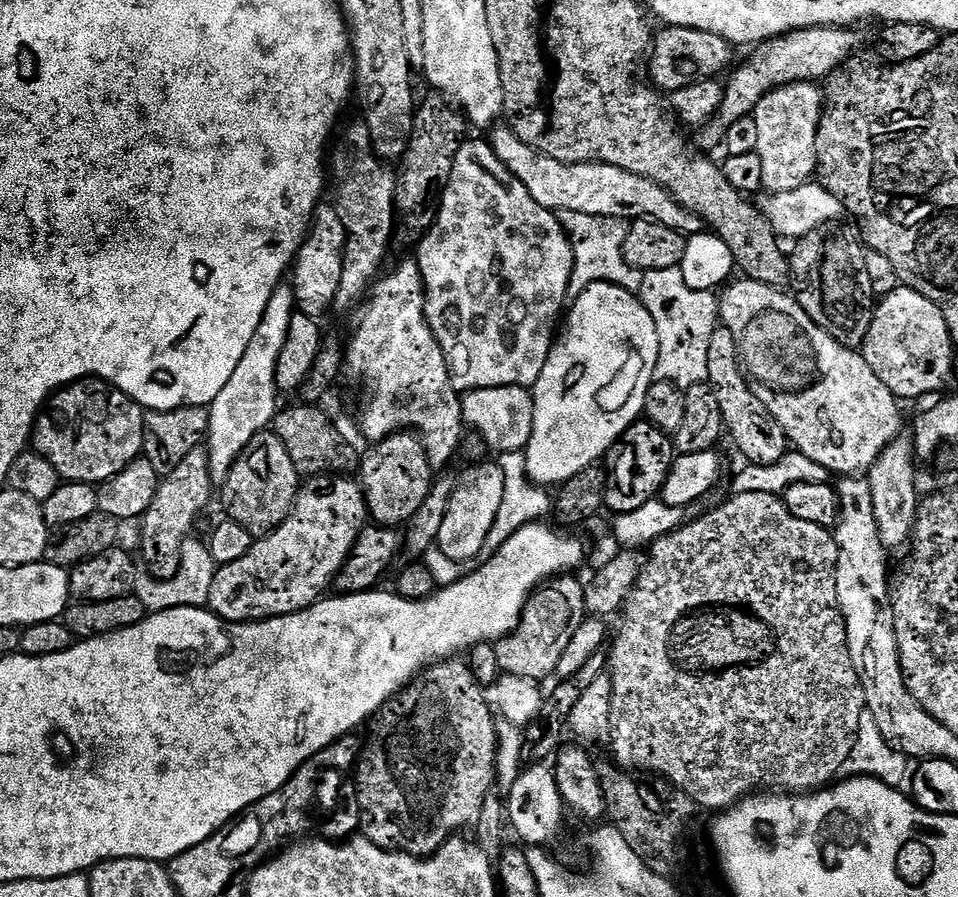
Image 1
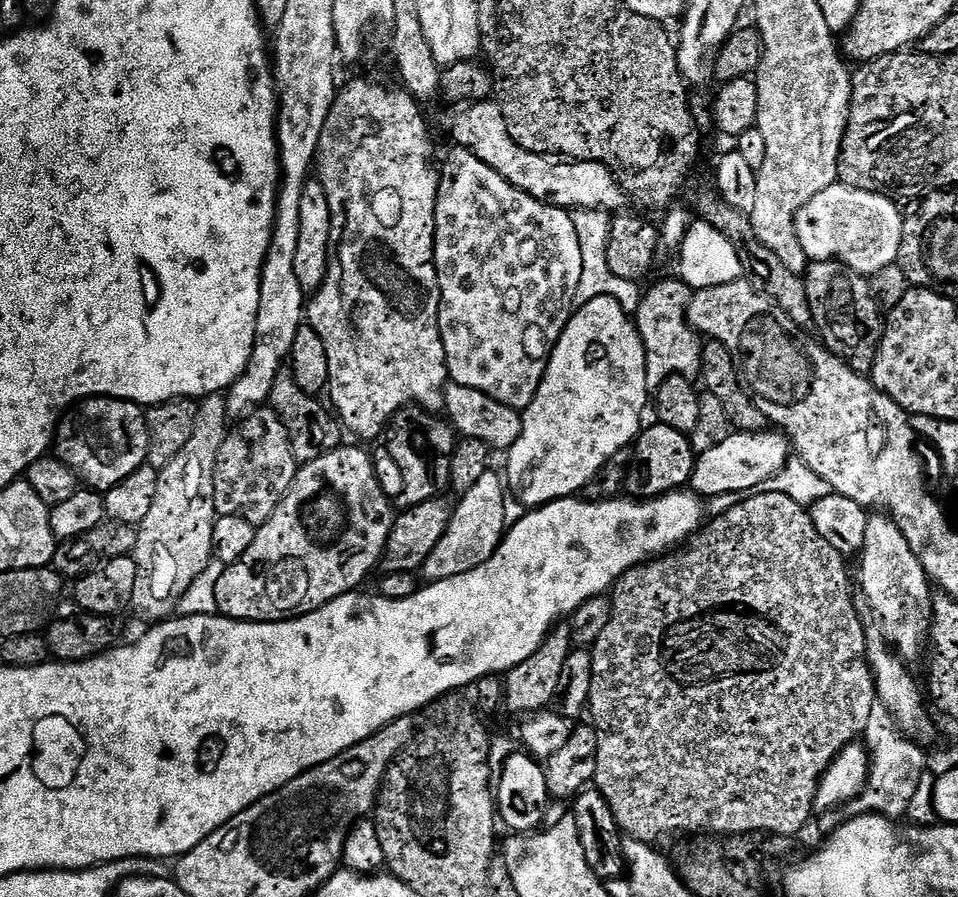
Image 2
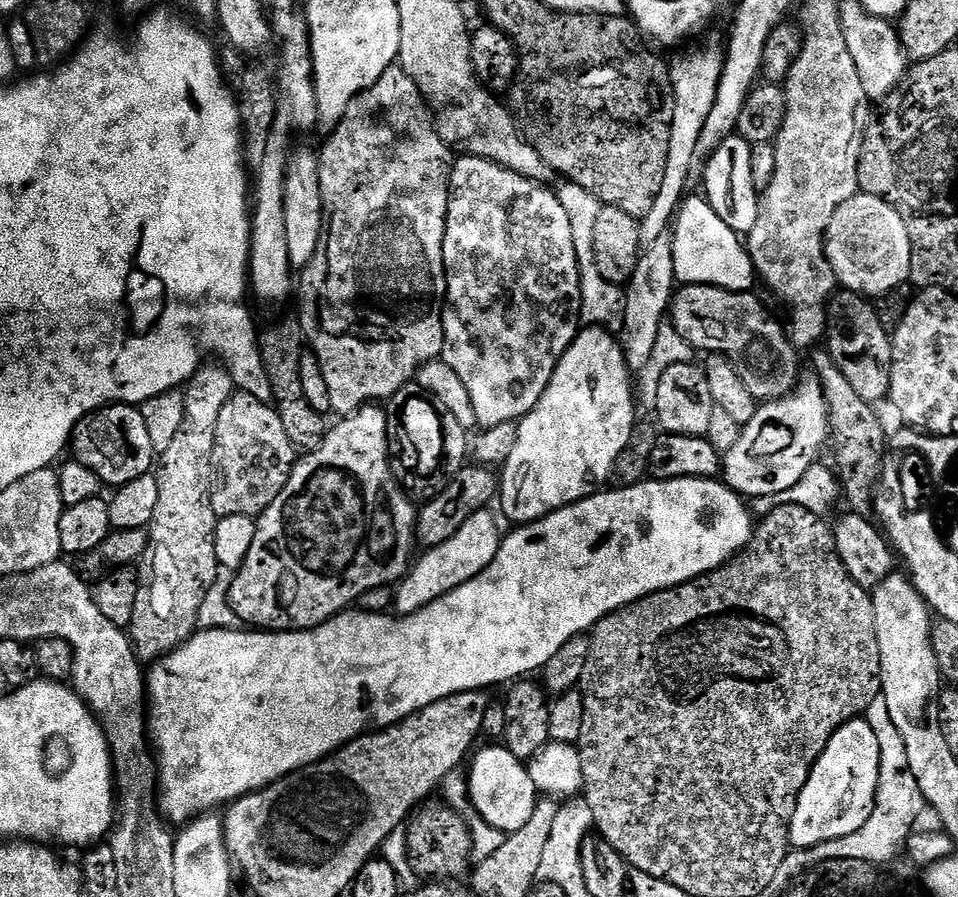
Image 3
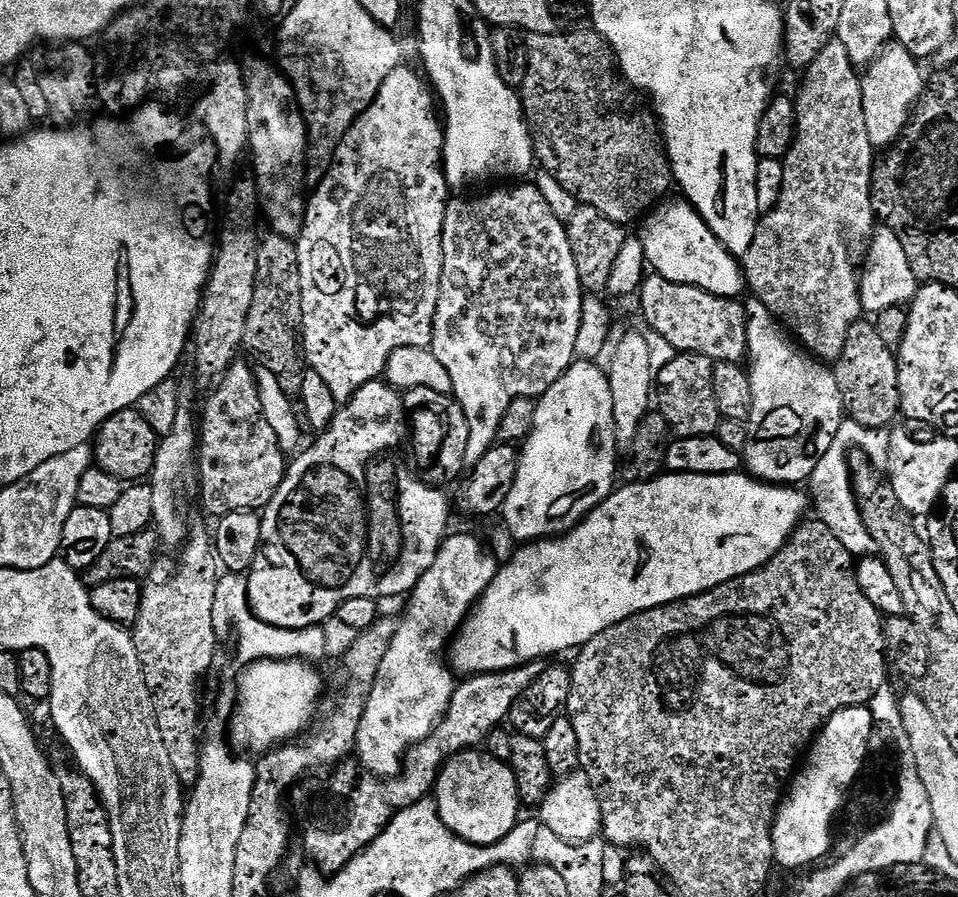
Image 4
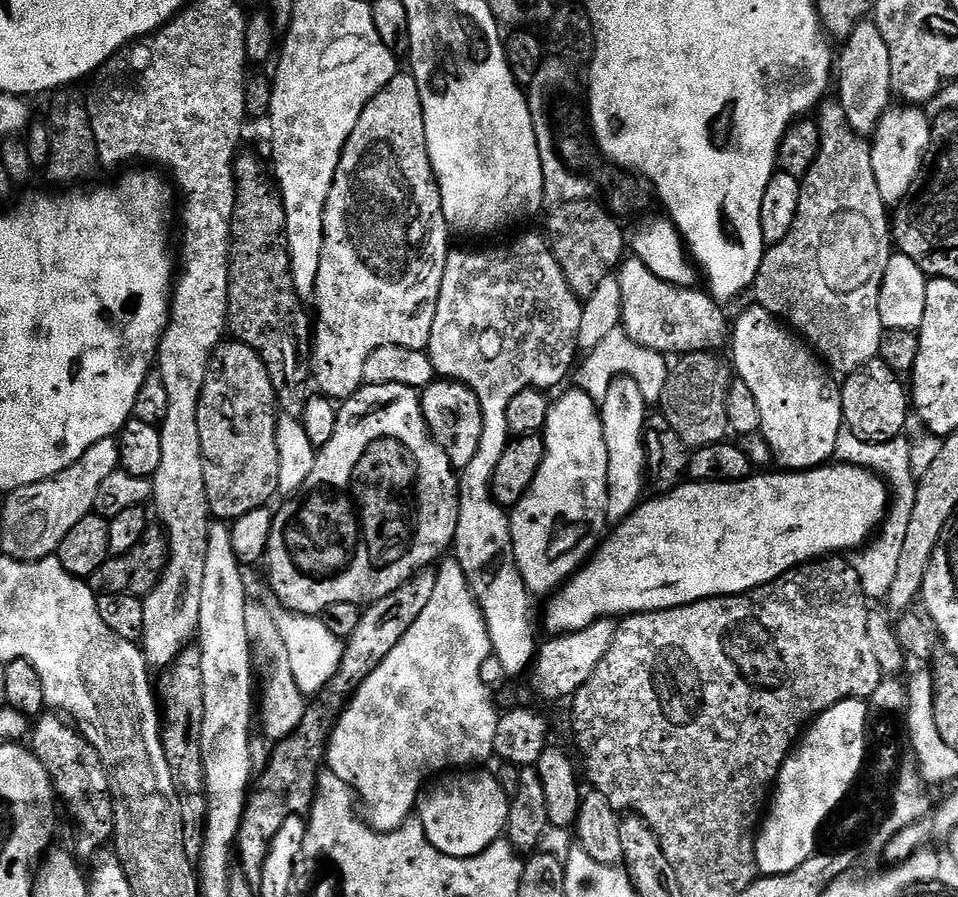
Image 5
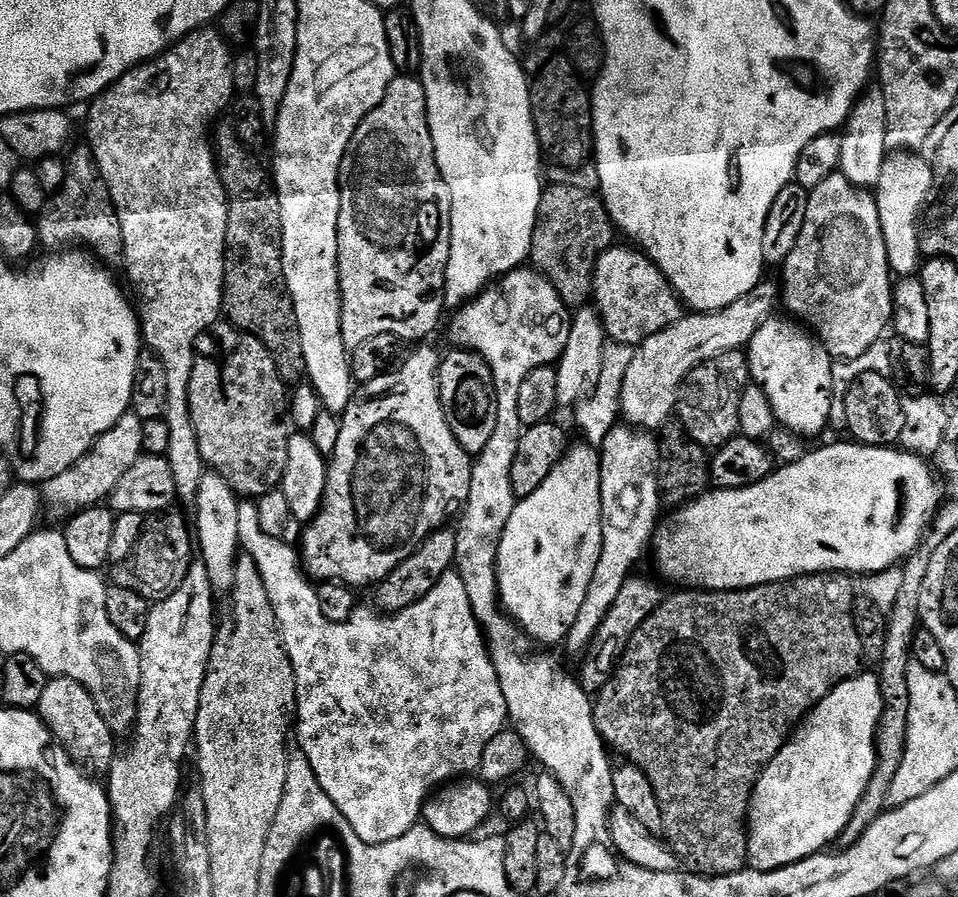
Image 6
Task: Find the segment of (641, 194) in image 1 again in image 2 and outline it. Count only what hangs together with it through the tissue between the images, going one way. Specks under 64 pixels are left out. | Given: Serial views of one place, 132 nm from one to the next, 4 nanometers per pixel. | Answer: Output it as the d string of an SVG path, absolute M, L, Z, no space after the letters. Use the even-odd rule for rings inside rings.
M472 102L465 108L468 109L458 113L452 120L455 143L473 152L479 160L486 162L486 166L490 166L490 170L502 174L502 178L506 178L506 182L518 190L530 194L543 204L553 204L565 210L616 214L627 209L624 207L630 204L630 197L621 188L615 172L606 165L596 164L593 160L557 162L551 156L542 156L518 146L518 142L510 138L506 118L500 105L495 102Z

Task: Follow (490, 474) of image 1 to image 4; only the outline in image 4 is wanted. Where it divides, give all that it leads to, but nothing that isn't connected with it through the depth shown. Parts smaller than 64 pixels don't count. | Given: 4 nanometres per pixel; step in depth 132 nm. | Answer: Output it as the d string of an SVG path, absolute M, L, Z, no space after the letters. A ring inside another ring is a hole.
M460 532L445 539L434 562L426 574L422 574L418 585L420 596L413 595L412 608L405 610L404 617L399 617L390 650L386 650L378 678L372 684L362 726L358 726L354 756L368 775L398 776L404 757L415 744L426 739L447 714L458 680L453 669L440 661L440 655L443 652L445 655L450 638L455 637L476 601L484 595L490 582L494 582L497 571L497 560L480 545L479 538Z

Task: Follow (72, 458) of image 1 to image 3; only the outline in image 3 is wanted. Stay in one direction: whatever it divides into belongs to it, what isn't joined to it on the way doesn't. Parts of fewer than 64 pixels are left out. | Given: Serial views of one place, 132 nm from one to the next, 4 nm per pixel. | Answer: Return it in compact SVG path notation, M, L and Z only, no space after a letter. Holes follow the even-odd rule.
M109 404L89 416L83 416L72 432L70 452L79 464L86 466L86 470L94 470L104 486L134 482L134 478L147 476L154 468L154 453L146 422L139 407L130 404Z

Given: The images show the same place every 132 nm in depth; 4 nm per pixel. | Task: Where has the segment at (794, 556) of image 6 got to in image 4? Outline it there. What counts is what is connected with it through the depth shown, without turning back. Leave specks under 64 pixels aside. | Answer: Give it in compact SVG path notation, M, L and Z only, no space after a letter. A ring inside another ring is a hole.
M731 472L730 474L726 474L725 476L703 476L702 474L661 474L650 480L641 480L639 482L628 482L625 483L625 488L617 487L611 494L601 504L596 507L589 514L589 516L585 516L583 520L581 520L579 526L577 528L572 528L569 532L564 533L563 536L557 536L555 538L549 538L546 540L537 540L535 542L525 543L523 546L517 547L520 548L516 553L512 556L512 561L509 564L501 563L499 565L496 577L494 578L494 582L490 582L490 586L485 590L484 595L480 597L479 600L476 601L475 608L472 609L468 614L467 620L464 621L463 624L460 625L454 639L450 644L450 656L452 652L452 660L450 659L450 664L453 669L457 673L464 672L463 675L465 677L470 676L479 676L482 672L505 672L506 670L510 670L511 668L517 668L518 666L522 666L523 664L530 664L533 662L543 661L545 658L543 656L552 656L555 652L568 652L571 653L573 650L579 649L586 642L590 642L590 638L594 638L598 634L602 634L602 630L606 630L610 626L614 626L618 622L622 622L626 618L630 618L634 614L638 614L639 612L645 612L646 610L650 610L651 608L657 608L658 606L662 606L663 604L672 604L675 600L685 600L686 598L690 598L691 596L697 596L698 594L702 594L706 590L710 590L711 588L717 588L718 586L722 586L726 582L730 582L731 580L739 580L740 577L745 576L746 574L750 574L754 570L758 570L759 568L763 568L765 564L771 562L777 554L782 550L782 546L785 542L791 538L793 532L796 531L797 528L800 527L802 521L805 519L806 513L804 511L809 511L810 508L810 500L807 495L806 497L800 493L801 489L796 486L777 486L775 484L770 484L767 482L761 482L751 475L741 474L740 472Z

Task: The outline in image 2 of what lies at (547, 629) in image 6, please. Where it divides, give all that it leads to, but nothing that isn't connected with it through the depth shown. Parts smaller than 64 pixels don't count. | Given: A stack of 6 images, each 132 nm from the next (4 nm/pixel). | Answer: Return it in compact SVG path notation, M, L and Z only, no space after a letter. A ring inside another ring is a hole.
M612 296L596 297L569 315L568 325L548 359L536 397L528 408L523 409L522 434L506 452L506 488L525 504L525 509L531 510L583 493L598 470L615 461L619 457L616 455L640 435L640 415L644 412L644 403L650 400L646 356L643 339L633 317L624 312Z

